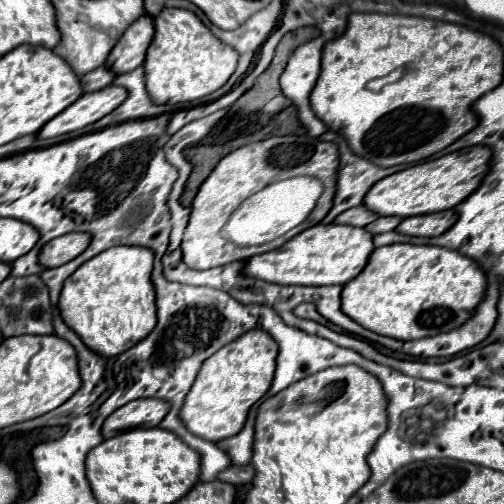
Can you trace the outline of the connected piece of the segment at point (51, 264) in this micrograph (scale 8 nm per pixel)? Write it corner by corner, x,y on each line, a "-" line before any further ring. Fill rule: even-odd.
70,232
50,240
40,250
40,264
44,268
58,268
76,256
80,256
90,244
90,236
86,232

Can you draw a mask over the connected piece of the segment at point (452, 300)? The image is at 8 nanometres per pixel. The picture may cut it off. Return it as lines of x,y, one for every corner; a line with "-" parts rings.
390,244
376,248
366,268
344,286
342,312
376,334
418,340
462,326
484,292
486,276
472,258
440,246

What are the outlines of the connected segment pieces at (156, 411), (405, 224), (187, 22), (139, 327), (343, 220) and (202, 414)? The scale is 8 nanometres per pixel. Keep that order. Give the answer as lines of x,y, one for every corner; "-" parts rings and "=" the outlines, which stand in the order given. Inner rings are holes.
142,398
132,400
124,408
118,408
112,412
112,416
104,422
102,434
104,438
112,438
118,432
124,432
128,428
154,428
162,422
162,418
168,414
170,404
166,400
158,398
=
444,210
440,214
404,218
396,230
400,234
408,234
408,236
440,236
448,228
452,228
456,220
458,220
458,216
454,210
=
164,8
154,18
154,40
146,52
146,90
156,104
192,102
222,88
234,74
238,54
222,44
196,14
182,8
=
114,246
100,252
64,282
58,302
62,320
100,356
116,356
136,346
156,326
152,268
154,252
144,246
=
356,206
346,210
344,214
340,214
334,222
336,224
350,224
350,226
368,226
370,222
374,222
378,216
374,212
370,212
366,206
=
250,330
212,354
202,364
198,378
180,410
180,420
184,422
184,426
188,426
192,434
208,442
218,442
222,438
238,434
246,422
252,404
258,402
272,386
276,356
278,344
264,330

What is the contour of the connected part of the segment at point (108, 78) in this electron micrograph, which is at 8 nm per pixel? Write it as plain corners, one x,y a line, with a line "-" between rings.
100,66
98,70
92,70
84,76
80,76
80,84
82,84
82,92
96,92
96,90
102,90
104,86
112,84
114,80
114,74
110,74
108,68

